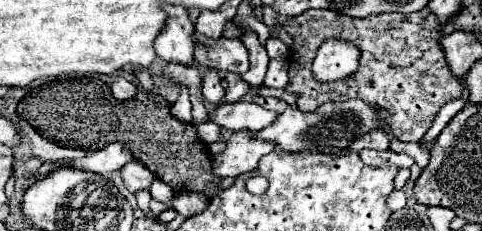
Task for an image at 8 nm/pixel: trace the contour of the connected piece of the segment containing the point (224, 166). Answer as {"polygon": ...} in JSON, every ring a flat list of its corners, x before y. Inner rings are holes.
{"polygon":[[236,131,226,139,226,149,212,159,212,173,216,177,238,177,240,173,254,171,260,157,274,151,276,145,252,139,250,131]]}

